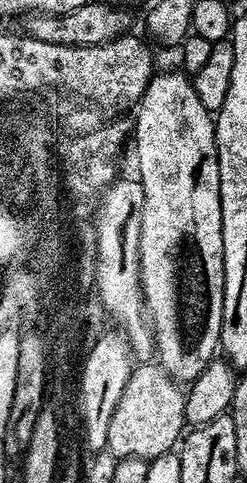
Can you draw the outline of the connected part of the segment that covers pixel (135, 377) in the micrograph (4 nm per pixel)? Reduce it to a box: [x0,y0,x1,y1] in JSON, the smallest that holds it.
[107,363,186,461]

